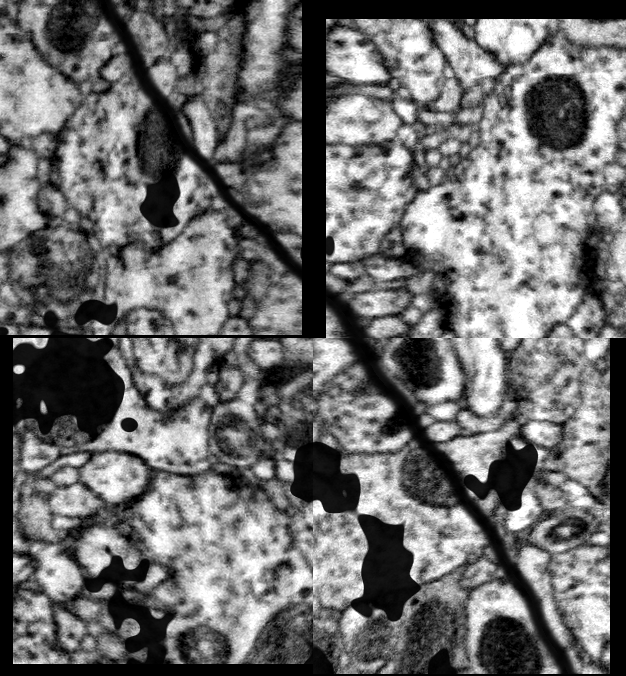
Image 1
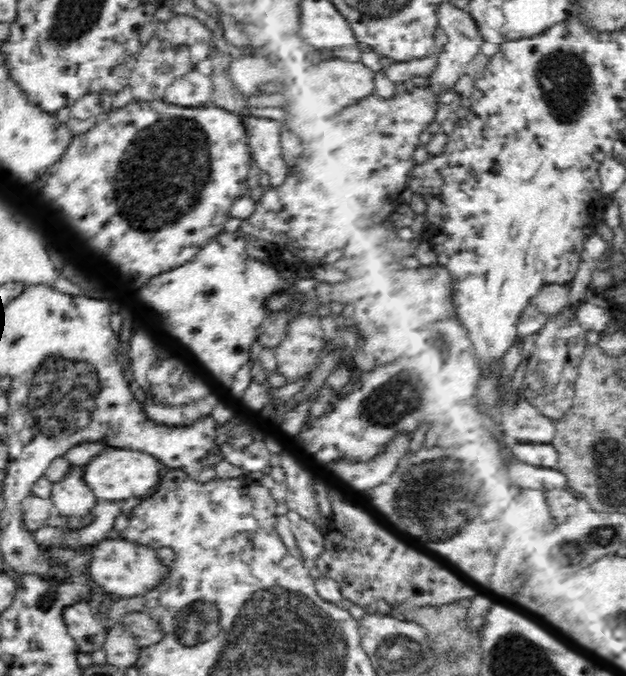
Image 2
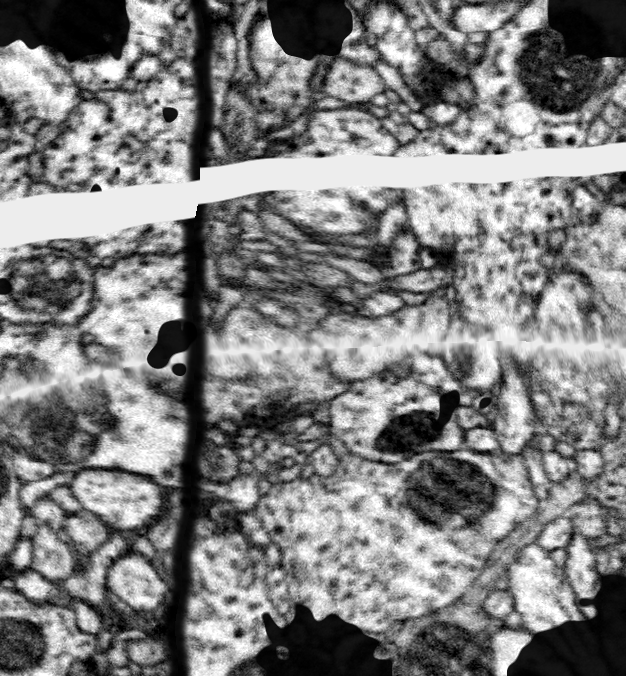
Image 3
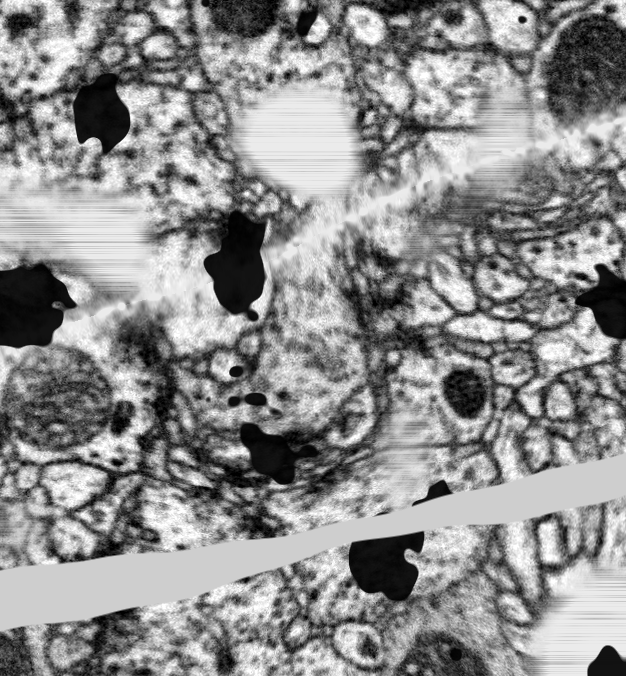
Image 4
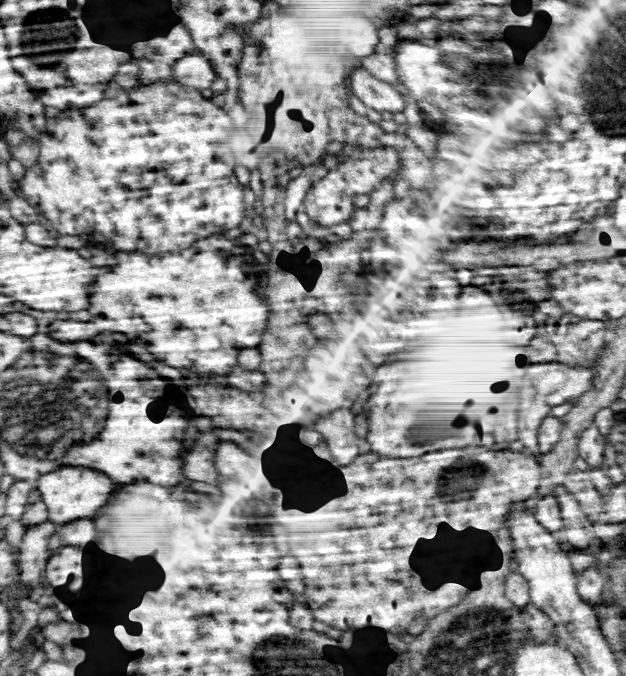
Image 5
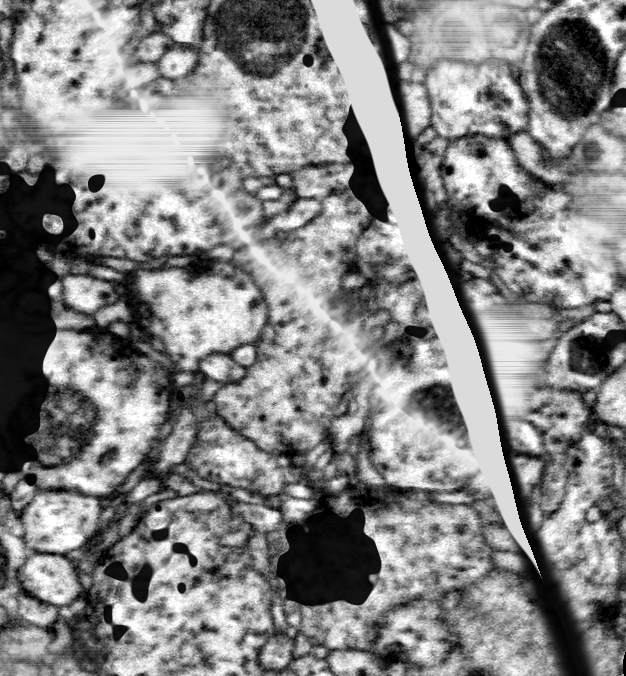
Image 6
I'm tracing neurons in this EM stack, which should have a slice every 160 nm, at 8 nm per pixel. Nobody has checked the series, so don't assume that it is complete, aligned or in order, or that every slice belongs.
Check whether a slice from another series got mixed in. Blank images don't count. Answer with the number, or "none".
none

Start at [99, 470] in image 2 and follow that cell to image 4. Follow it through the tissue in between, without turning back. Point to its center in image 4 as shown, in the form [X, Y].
[73, 484]

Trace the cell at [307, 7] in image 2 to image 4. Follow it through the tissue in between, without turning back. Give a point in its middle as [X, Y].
[367, 25]

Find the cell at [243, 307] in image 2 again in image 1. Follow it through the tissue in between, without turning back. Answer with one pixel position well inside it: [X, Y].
[192, 282]

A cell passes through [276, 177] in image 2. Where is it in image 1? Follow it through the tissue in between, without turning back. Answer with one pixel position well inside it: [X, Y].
[206, 135]

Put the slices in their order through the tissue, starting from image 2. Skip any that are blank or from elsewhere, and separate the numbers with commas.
2, 1, 3, 5, 4, 6

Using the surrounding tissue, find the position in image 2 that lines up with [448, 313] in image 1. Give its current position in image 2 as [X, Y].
[443, 276]

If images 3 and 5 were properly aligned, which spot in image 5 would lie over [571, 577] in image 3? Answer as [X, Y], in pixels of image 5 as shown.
[575, 560]

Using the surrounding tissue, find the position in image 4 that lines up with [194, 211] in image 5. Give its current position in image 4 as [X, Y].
[189, 185]

